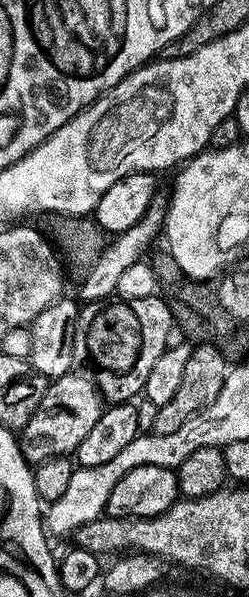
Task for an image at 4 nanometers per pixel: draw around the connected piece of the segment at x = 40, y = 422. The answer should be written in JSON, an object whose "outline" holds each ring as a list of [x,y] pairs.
{"outline":[[[74,371],[64,377],[55,378],[49,384],[38,411],[30,415],[30,423],[19,430],[18,440],[24,460],[35,467],[55,457],[67,458],[75,454],[78,443],[82,443],[90,427],[98,423],[101,412],[102,398],[91,381]]]}

